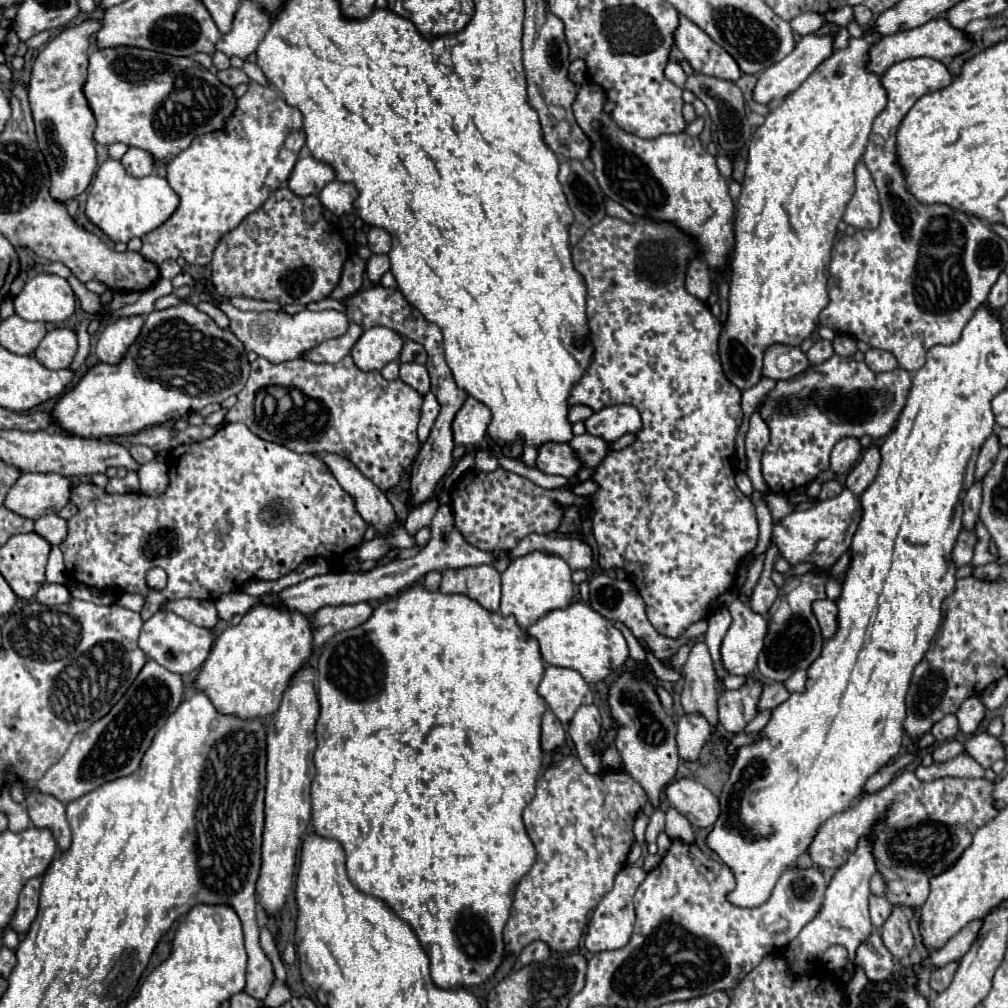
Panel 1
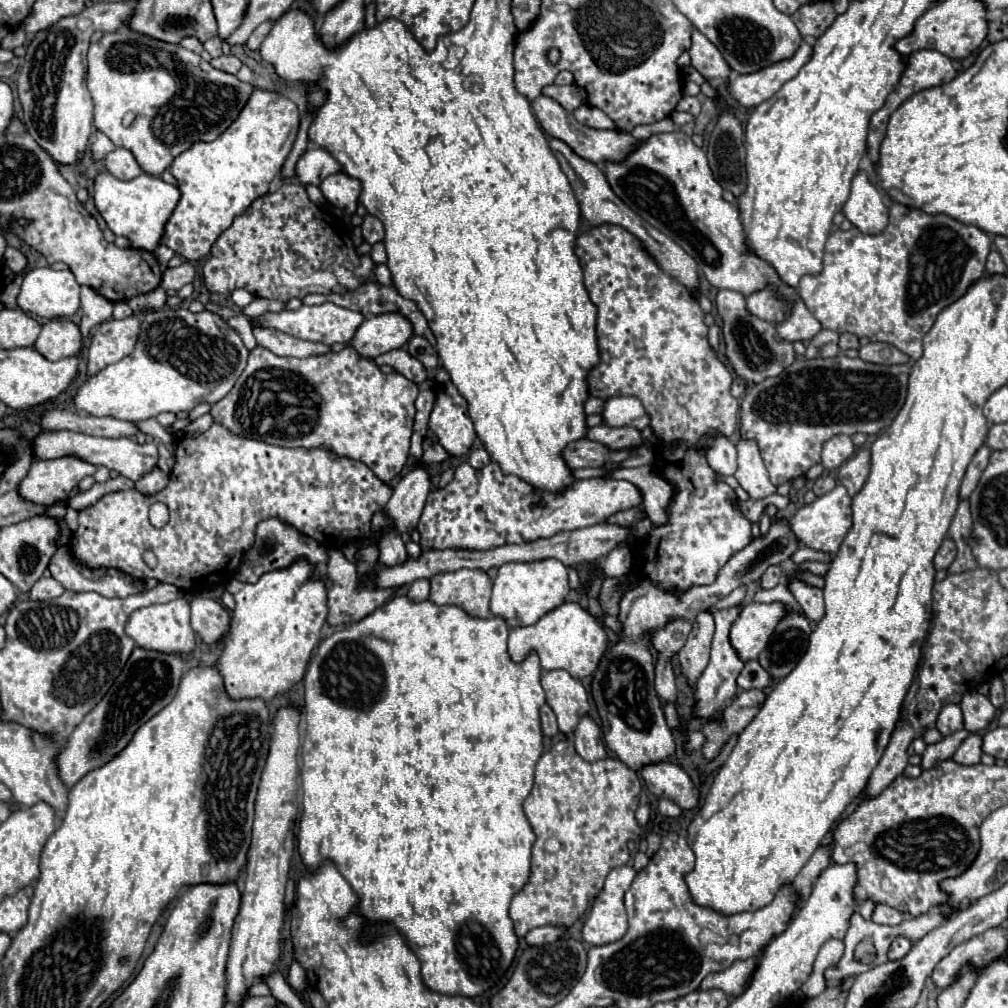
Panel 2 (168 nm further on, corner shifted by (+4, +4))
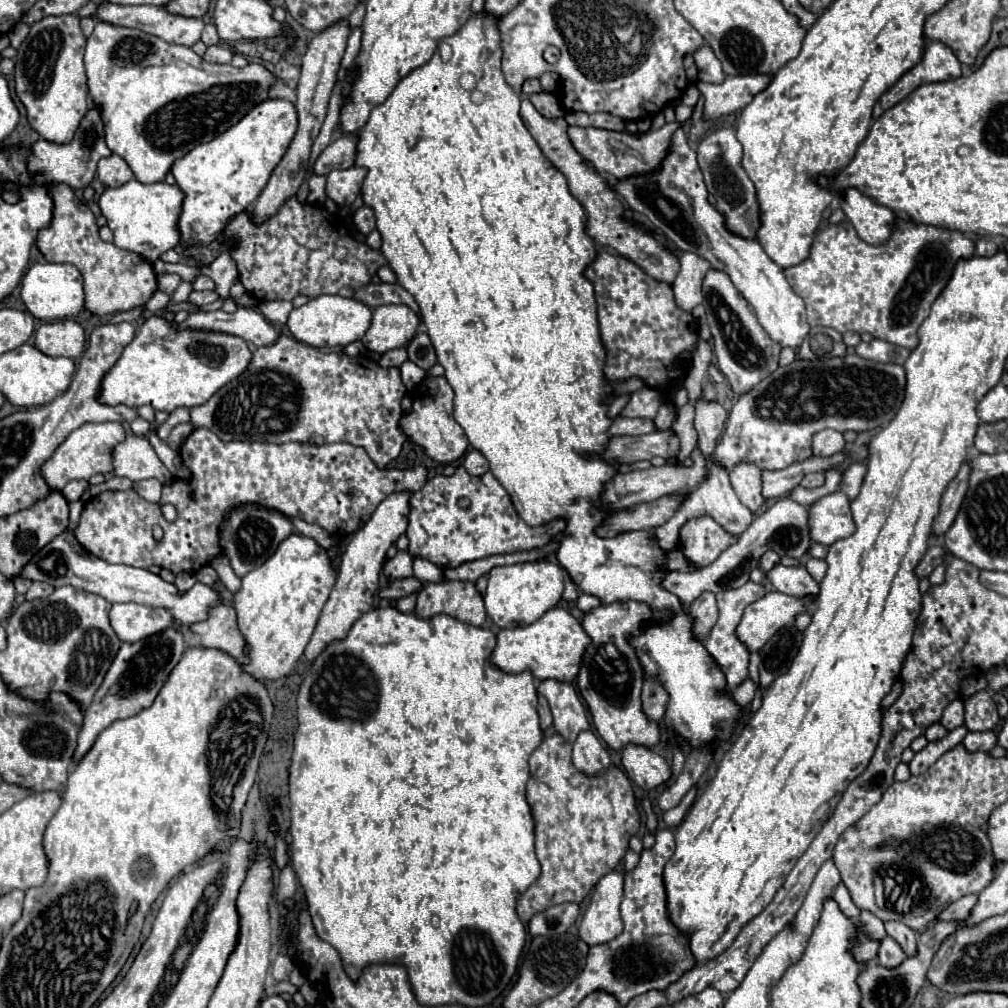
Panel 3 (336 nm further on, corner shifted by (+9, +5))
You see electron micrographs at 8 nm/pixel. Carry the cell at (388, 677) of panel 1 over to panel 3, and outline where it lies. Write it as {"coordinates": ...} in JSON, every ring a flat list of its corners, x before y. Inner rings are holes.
{"coordinates":[[375,607,371,611,367,611,365,615,361,615,351,631,347,633,345,639,339,639,339,641,331,641,323,651,321,655,309,665,309,671,299,687,299,693,297,693,297,721,299,721,299,727,294,735,293,744,293,759,291,759,291,769,289,769,289,801,291,801,291,837,293,837,293,843,291,843,291,861,293,861,293,869,297,873,299,883,303,885,304,899,309,903,309,913,313,917,313,925,315,925,315,931,317,935,331,943,341,959,343,959,343,965,345,965,345,971,351,979,357,979,359,973,363,971,363,965,369,965,369,963,397,963,397,965,403,965,409,973,409,981,411,981,411,987,413,987,413,993,417,997,419,1003,423,1005,465,1005,465,1007,483,1007,487,1003,491,1003,497,995,501,995,505,991,505,987,509,985,511,977,515,975,517,971,517,963,519,963,519,955,521,955,521,949,525,945,525,925,519,921,517,917,517,911,515,911,515,901,517,897,539,877,541,873,541,865,535,857,535,845,533,845,533,817,531,817,531,811,529,811,529,805,525,801,525,783,529,779,529,755,539,747,539,743,543,741,543,733,541,733,541,727,539,727,539,715,537,715,537,689,535,689,535,677,531,675,531,671,523,671,523,673,505,673,501,669,497,669,493,663,491,663,491,653,495,649,495,643,497,643,497,637,491,629,485,629,485,627,473,627,473,625,467,625,451,615,435,615,431,619,421,619,417,613,401,613,397,611,395,607]]}

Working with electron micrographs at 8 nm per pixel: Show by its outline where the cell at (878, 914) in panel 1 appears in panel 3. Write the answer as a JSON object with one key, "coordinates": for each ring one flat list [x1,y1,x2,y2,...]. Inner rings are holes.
{"coordinates":[[885,921,885,931,887,935,891,935,907,955,915,953,915,943,917,943,917,931,913,931,911,927,903,925,901,921]]}

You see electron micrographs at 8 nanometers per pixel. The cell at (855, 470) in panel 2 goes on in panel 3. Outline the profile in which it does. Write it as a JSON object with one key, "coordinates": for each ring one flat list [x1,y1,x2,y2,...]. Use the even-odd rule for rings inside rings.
{"coordinates":[[853,461,845,471,843,471,843,479,841,479,841,485,839,489,849,497,849,499,855,499,859,489,861,489,861,483,863,483,863,477,865,477,865,471,867,471,867,465,861,463,861,461]]}

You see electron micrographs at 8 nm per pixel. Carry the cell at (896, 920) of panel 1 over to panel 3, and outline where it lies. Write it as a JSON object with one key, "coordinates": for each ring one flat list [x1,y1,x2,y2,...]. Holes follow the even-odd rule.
{"coordinates":[[885,937,885,939,881,941,879,955,877,955,879,965,883,965,883,967,895,967,895,965,899,965,905,957,907,957,905,951,901,949,901,945,899,945,893,937]]}

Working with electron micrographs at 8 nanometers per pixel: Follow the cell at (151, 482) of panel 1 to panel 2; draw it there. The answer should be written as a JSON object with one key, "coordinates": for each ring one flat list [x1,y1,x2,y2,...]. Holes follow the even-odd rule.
{"coordinates":[[154,468,152,472,148,472,136,482,136,490,148,496,148,494,158,494,160,490,164,490,166,484,168,484,168,474,164,474,160,468]]}

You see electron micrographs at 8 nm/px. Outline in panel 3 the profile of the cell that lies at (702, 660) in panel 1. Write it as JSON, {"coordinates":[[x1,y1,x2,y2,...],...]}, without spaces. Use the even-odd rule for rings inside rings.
{"coordinates":[[703,593,701,597,697,597,689,609,689,615,693,619,693,637,697,641,703,641,715,621,717,621,717,605,715,605,715,595,713,593]]}

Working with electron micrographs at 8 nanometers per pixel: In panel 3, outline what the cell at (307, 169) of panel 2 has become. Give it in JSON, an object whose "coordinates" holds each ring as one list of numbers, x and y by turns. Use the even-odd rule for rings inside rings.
{"coordinates":[[355,135,335,139,317,157,317,161,313,165,313,173,315,175,327,175,333,169,349,169,355,161,355,145,357,145]]}

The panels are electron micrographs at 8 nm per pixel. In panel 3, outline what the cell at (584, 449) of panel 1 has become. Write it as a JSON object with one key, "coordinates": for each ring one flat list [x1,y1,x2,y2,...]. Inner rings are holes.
{"coordinates":[[617,417,613,421,613,425,609,427,609,435,645,435,645,433,651,433,655,431,653,427,653,421,647,421,647,419,627,419,627,417]]}

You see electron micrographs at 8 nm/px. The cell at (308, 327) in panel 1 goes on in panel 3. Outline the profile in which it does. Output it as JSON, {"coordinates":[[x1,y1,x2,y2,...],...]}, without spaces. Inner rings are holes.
{"coordinates":[[319,295,311,299,307,305,297,307,291,311,287,327,291,335,307,345,313,347,335,347,335,345,349,345,359,341,371,323,371,309,355,299,345,299,341,295]]}

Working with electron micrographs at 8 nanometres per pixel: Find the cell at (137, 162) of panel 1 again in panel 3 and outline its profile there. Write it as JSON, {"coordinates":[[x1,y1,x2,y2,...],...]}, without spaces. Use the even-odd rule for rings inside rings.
{"coordinates":[[109,155,109,157,103,157,99,161,99,167,97,167,97,177,99,181,105,185,105,187,119,187,127,181,133,179,133,171,131,167,125,163,123,157,119,155]]}

